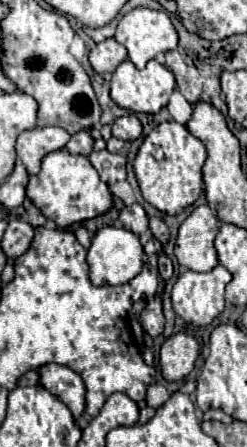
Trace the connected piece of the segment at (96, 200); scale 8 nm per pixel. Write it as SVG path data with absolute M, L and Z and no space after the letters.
M66 149L54 151L44 157L42 171L38 175L32 175L28 181L26 197L46 219L52 219L62 229L84 223L112 209L112 195L106 185L100 185L100 177L88 157L70 155Z

